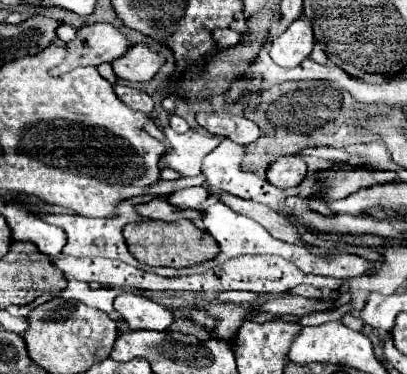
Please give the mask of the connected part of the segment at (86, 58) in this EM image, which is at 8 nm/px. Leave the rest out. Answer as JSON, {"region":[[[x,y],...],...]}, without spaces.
{"region":[[[93,23],[77,31],[77,37],[67,43],[67,57],[51,69],[51,75],[63,75],[81,65],[101,65],[123,57],[131,49],[129,39],[111,23]]]}

